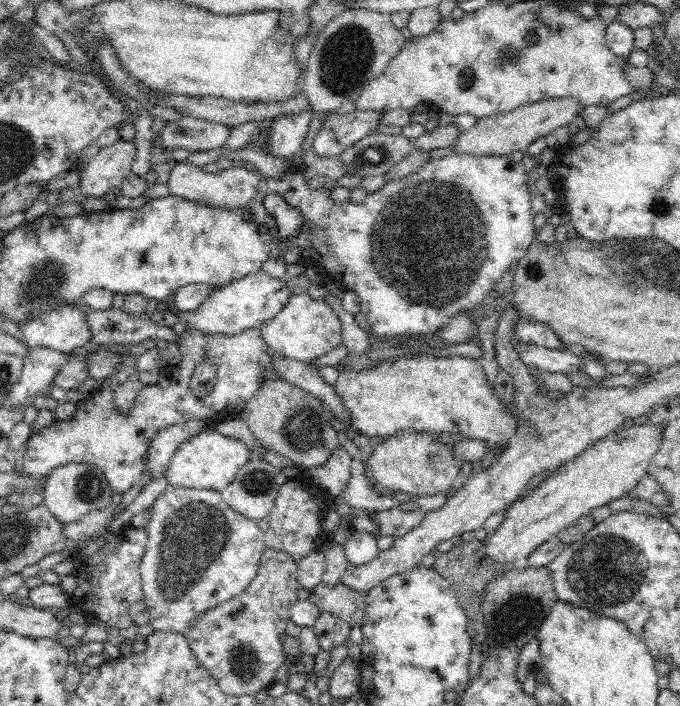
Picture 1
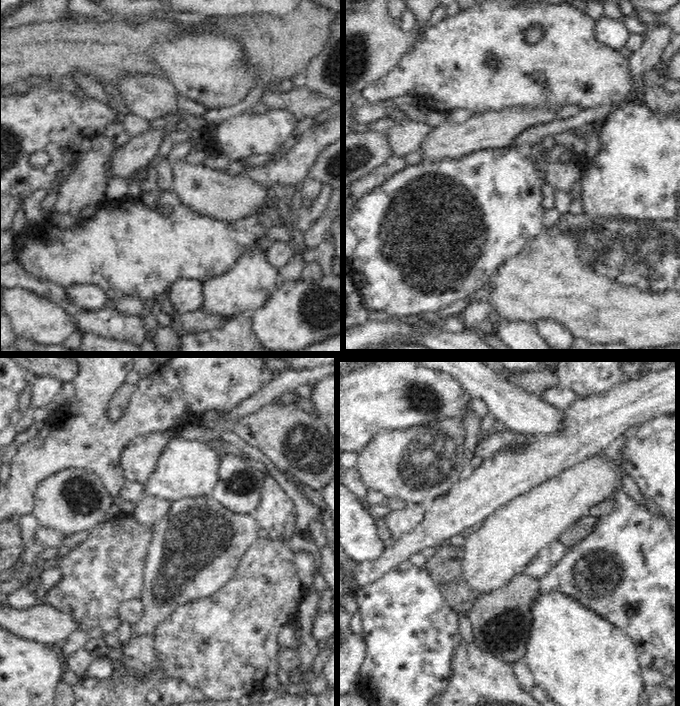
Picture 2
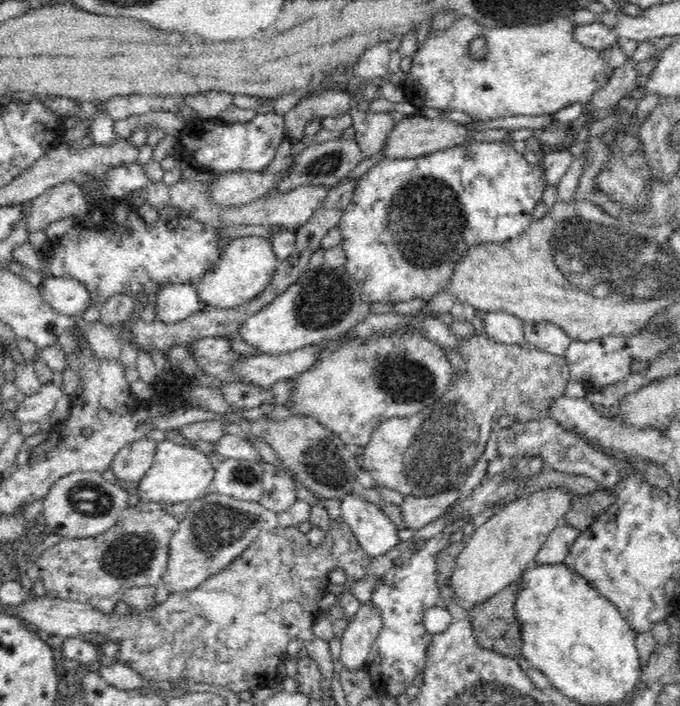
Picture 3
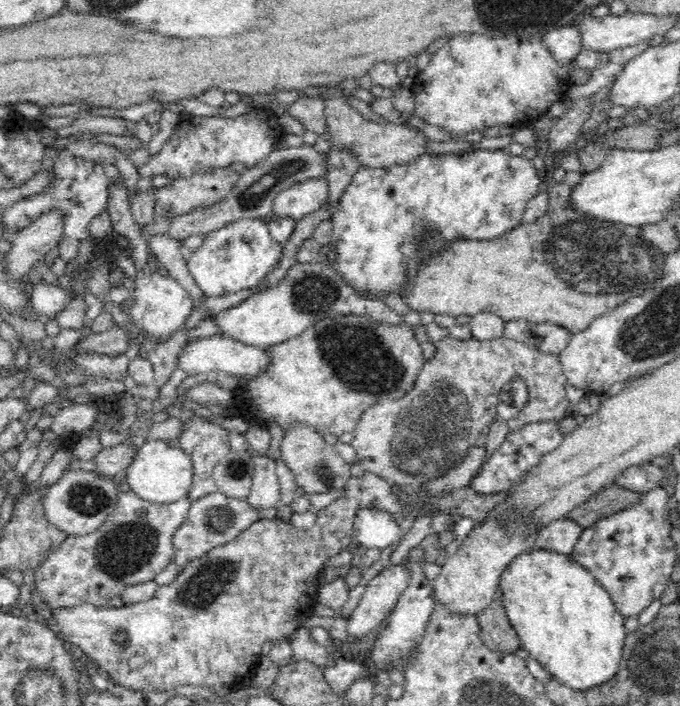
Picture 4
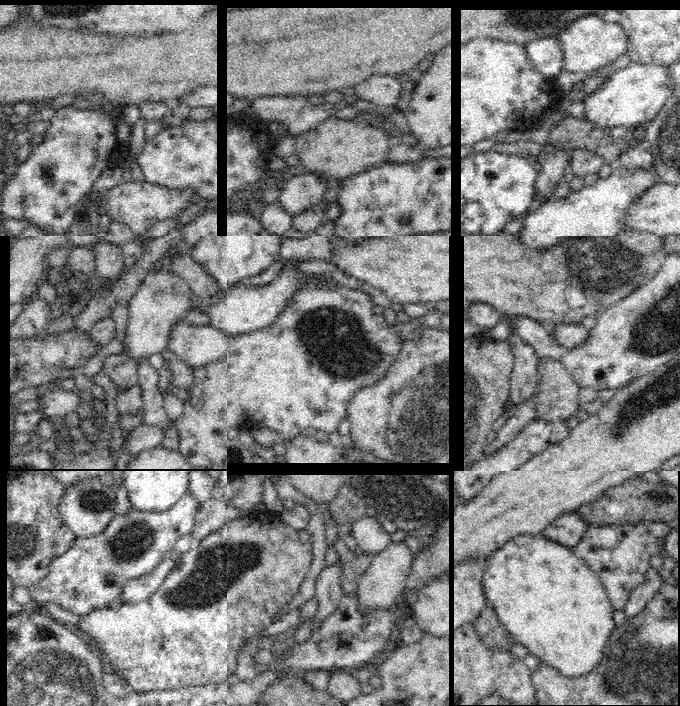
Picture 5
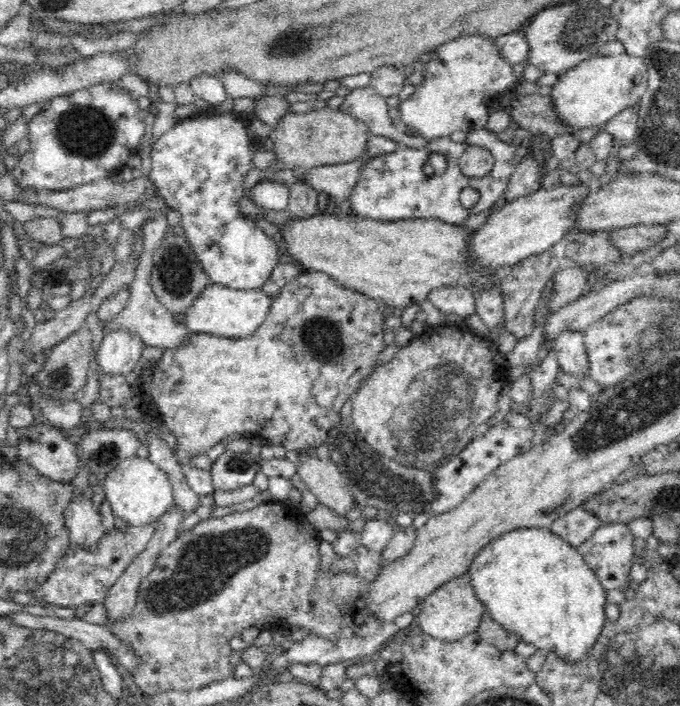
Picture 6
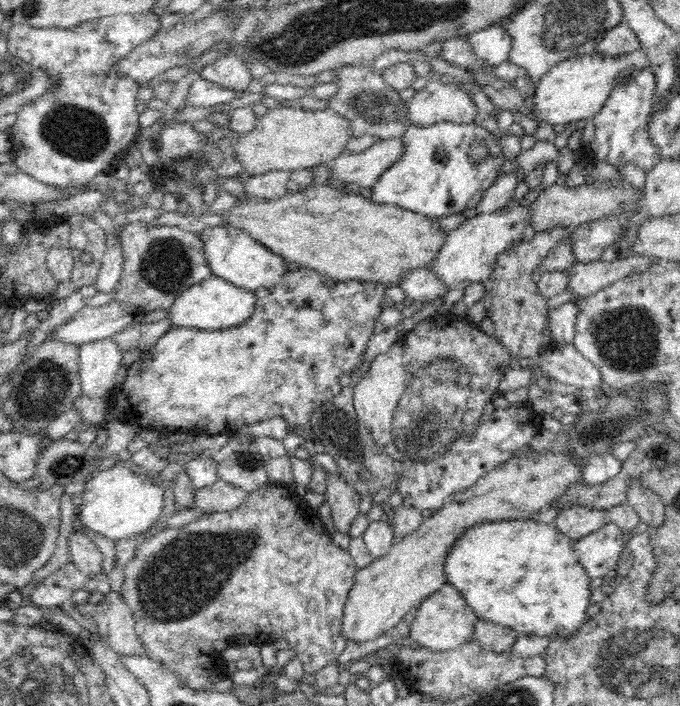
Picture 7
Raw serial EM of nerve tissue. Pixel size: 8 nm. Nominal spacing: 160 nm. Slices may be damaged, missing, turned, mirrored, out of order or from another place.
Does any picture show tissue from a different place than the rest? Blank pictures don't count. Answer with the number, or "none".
none

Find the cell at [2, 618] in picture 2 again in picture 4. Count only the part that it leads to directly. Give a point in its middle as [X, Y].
[207, 630]

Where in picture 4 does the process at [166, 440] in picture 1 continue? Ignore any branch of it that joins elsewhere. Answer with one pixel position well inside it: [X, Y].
[115, 460]

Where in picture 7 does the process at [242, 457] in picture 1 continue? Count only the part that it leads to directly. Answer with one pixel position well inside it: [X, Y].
[119, 505]

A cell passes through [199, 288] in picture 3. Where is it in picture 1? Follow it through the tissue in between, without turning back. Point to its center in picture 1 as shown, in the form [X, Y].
[245, 305]

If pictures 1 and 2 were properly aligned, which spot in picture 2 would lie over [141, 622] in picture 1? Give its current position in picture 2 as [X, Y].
[134, 626]

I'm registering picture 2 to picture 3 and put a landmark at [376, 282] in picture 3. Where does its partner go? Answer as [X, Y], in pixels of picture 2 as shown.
[377, 287]

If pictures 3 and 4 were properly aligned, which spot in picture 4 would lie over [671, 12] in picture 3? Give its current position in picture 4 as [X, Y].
[663, 15]

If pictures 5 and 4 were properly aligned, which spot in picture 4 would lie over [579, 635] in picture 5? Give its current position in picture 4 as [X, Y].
[582, 636]

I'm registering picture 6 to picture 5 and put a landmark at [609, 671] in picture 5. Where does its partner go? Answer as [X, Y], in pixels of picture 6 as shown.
[612, 672]

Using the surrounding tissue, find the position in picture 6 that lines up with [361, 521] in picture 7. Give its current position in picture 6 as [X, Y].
[360, 521]

